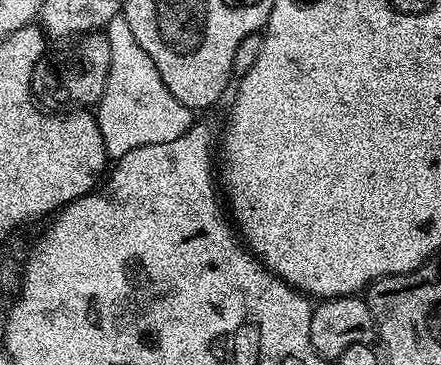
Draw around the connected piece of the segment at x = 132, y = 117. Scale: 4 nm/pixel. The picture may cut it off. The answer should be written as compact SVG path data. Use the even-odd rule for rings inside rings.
M121 16L114 18L104 27L104 33L110 49L110 67L106 83L100 97L97 99L96 117L100 134L104 136L104 148L107 159L123 158L132 148L144 148L148 144L168 144L168 140L176 140L184 136L184 132L192 124L192 112L160 80L160 72L156 72L156 64L140 44L136 44L136 36L132 36L132 28L128 28L128 20Z

